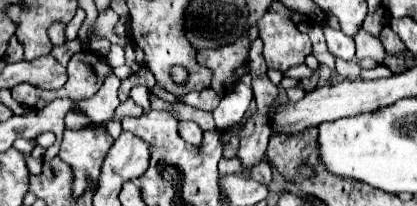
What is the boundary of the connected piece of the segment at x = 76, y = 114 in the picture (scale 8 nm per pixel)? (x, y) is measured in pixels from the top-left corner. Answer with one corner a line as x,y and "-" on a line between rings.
70,111
68,115
66,115
66,119
64,119
64,123
66,123
66,127
68,129
84,129
84,127
94,127
94,125
98,125
98,123
92,123
90,121
90,125
88,125
88,117
84,115
84,113
80,113
80,111

